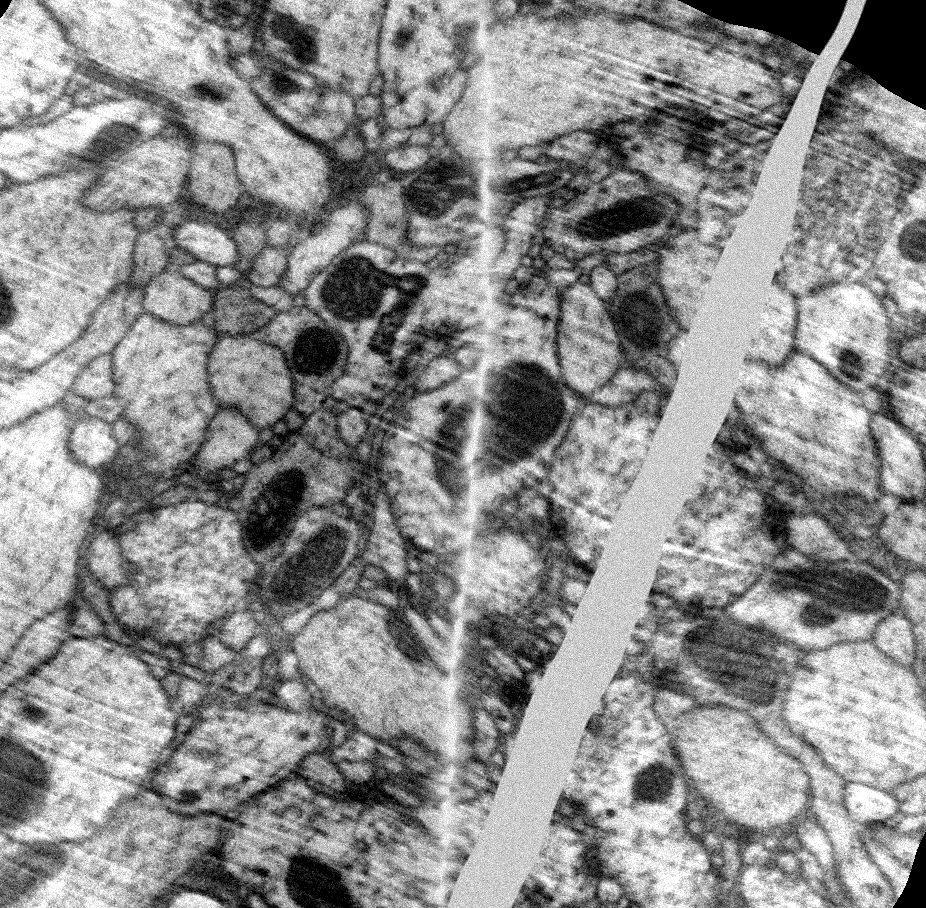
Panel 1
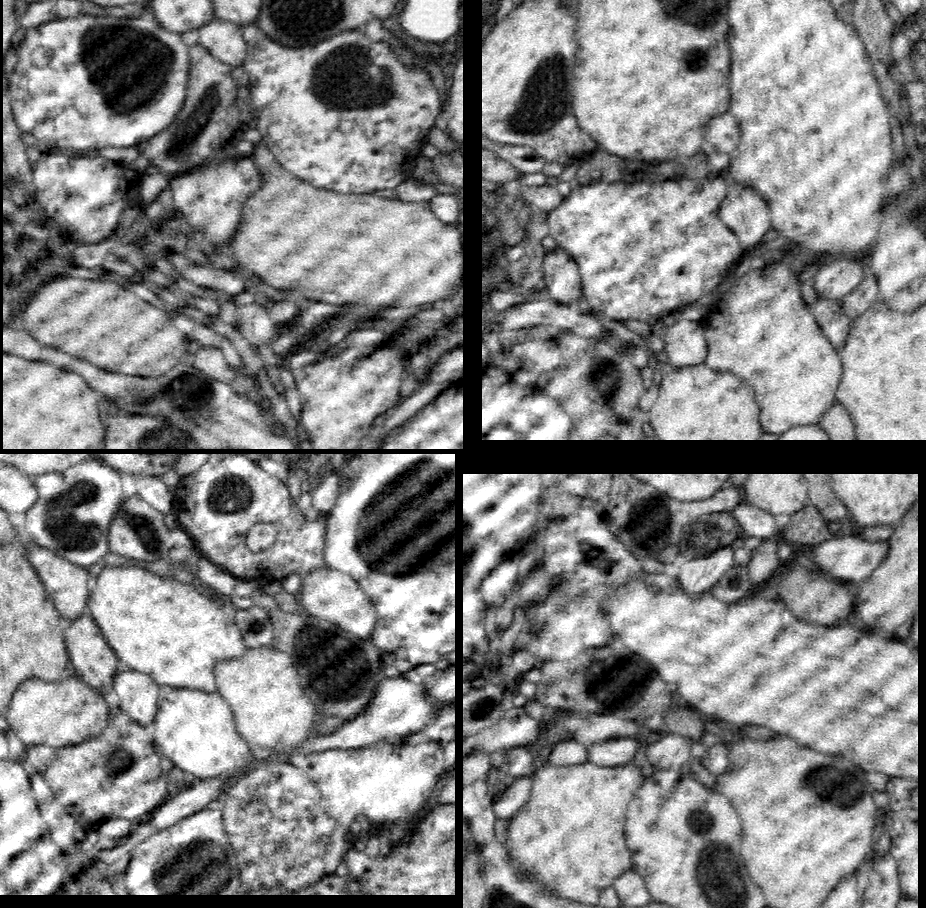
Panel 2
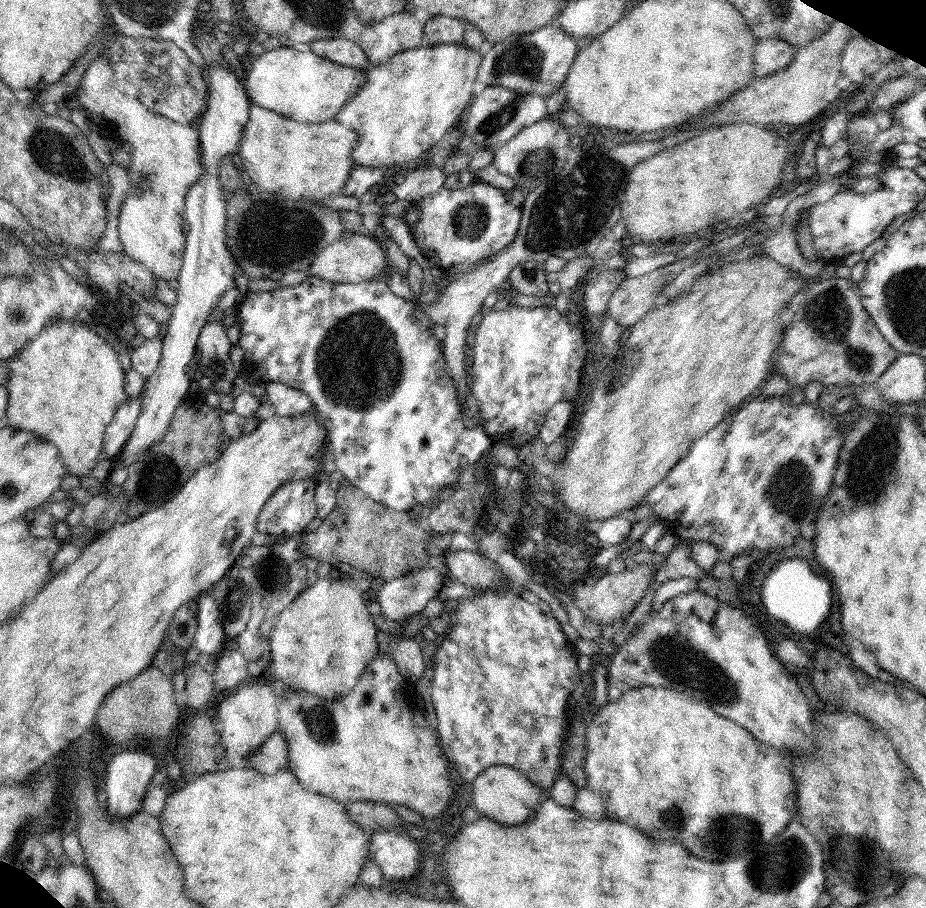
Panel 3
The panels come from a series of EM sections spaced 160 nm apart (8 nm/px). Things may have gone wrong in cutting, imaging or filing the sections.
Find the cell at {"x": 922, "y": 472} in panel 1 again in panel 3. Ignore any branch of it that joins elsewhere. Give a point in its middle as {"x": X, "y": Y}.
{"x": 339, "y": 51}

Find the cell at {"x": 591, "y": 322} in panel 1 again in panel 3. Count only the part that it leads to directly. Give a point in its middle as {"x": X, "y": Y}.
{"x": 353, "y": 259}

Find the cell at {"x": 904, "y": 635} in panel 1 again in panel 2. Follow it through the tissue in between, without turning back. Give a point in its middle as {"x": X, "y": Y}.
{"x": 15, "y": 492}

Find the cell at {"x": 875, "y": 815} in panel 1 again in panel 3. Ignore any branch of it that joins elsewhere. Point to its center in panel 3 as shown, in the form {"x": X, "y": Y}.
{"x": 772, "y": 54}

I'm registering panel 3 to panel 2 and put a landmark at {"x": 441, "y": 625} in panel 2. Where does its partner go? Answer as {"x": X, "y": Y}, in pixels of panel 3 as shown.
{"x": 269, "y": 339}

